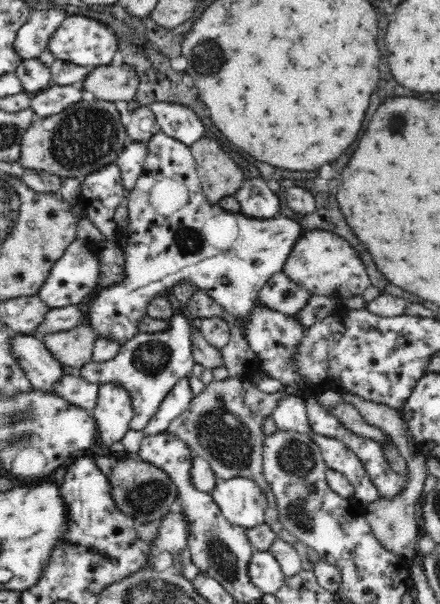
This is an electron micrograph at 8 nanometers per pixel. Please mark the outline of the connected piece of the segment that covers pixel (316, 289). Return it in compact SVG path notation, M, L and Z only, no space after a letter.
M326 230L306 232L294 246L294 252L290 254L283 272L312 295L330 296L339 301L343 298L362 297L370 286L370 278L358 252L350 246L350 242Z

